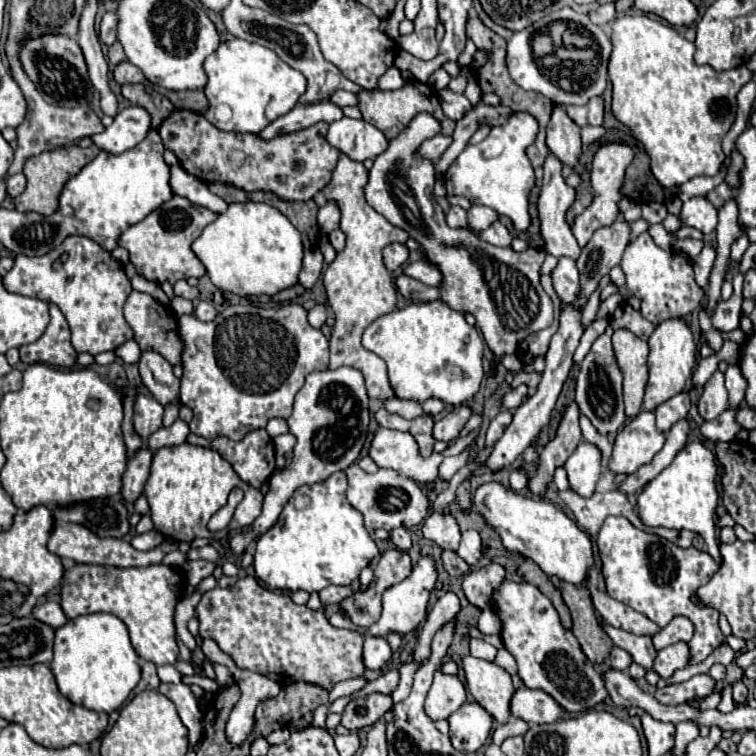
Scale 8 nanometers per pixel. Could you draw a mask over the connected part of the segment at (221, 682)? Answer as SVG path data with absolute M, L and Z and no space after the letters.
M214 664L214 670L216 670L216 684L220 688L230 688L234 684L232 680L232 674L228 672L226 666L220 666L220 664Z

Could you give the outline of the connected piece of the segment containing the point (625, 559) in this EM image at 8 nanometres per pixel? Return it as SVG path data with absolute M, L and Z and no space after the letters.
M608 516L604 520L596 538L596 546L602 558L606 590L612 598L624 602L636 612L646 614L660 628L678 614L694 622L698 628L698 640L692 640L690 664L702 662L724 642L724 634L718 628L718 612L712 608L700 608L690 600L696 588L706 584L718 570L718 562L708 552L700 552L696 548L678 548L664 538L634 528L624 516Z

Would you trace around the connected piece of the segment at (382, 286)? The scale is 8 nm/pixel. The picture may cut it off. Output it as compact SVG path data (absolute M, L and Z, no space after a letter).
M340 154L330 184L326 184L326 188L322 188L322 192L314 196L314 202L318 204L318 208L322 208L326 202L336 202L342 214L340 230L346 234L346 248L336 254L334 262L326 268L322 278L328 294L328 304L336 318L330 336L330 370L336 370L340 366L350 366L360 370L366 382L368 396L382 400L394 396L388 382L386 364L374 352L364 350L360 338L368 324L372 324L376 318L396 308L396 288L390 272L382 262L382 250L392 242L406 242L408 232L390 224L370 204L366 204L364 198L366 180L368 180L368 170L360 162L354 162L346 154Z

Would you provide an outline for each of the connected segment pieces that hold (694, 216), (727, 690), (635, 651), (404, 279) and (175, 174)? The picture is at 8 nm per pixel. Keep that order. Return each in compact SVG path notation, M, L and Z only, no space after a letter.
M694 196L684 202L680 218L682 224L698 228L704 234L712 232L718 226L718 210L714 208L714 204L710 204L710 200L706 200L706 196Z
M726 684L724 688L722 688L722 700L720 700L720 704L718 704L718 710L720 712L732 712L736 708L736 704L734 704L734 700L732 700L732 684Z
M602 622L602 626L604 626L606 634L612 638L612 642L614 642L618 648L626 650L636 664L640 664L640 666L646 668L646 670L652 670L654 656L656 656L656 648L654 648L650 636L636 636L636 634L626 632L626 630L612 628L612 626L608 626L606 622Z
M400 274L396 278L396 288L406 300L412 300L412 302L432 302L438 298L438 288L426 286L420 280L414 280L406 274Z
M174 164L170 168L170 188L172 188L174 194L184 196L192 204L204 206L204 208L208 208L208 210L212 210L216 214L222 214L228 208L228 204L220 196L212 194L202 180L188 174L180 164Z

